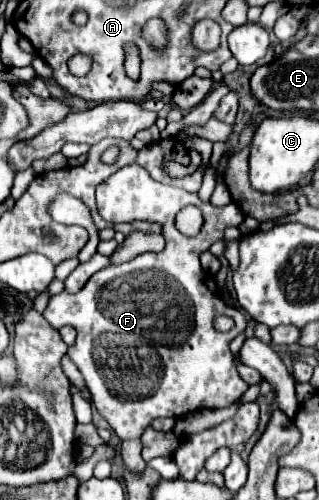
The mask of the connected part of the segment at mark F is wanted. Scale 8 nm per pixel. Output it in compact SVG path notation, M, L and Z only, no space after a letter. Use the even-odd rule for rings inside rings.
M134 164L120 168L120 170L118 170L116 174L112 174L108 180L104 180L104 182L96 188L96 202L98 202L98 212L100 212L100 216L102 216L104 220L108 220L108 222L110 222L110 220L162 221L163 235L166 241L164 252L160 252L160 254L156 254L156 252L144 252L144 254L138 254L134 260L124 262L124 264L120 264L120 266L108 266L108 268L96 272L94 276L90 276L90 280L84 284L84 288L82 288L80 292L70 294L70 292L62 290L60 294L54 294L54 296L50 298L48 308L46 308L44 318L48 320L48 324L50 324L52 328L72 326L72 328L76 330L78 336L76 336L76 340L74 340L74 346L68 348L68 356L70 356L70 360L76 364L76 368L80 370L80 374L84 376L86 388L90 390L92 402L94 402L94 406L98 408L98 412L108 420L110 428L116 432L116 436L118 436L120 440L132 440L132 438L140 438L142 432L148 428L148 424L150 424L154 418L158 418L158 416L184 416L184 414L190 414L190 412L196 412L196 410L204 410L204 408L226 408L226 406L234 404L236 400L240 400L242 394L248 390L248 384L246 384L246 382L238 376L238 372L236 372L236 358L234 358L234 354L230 352L228 342L230 342L234 336L238 336L240 332L244 332L244 328L246 328L246 318L242 316L242 312L232 310L232 308L228 308L228 306L224 304L224 300L218 296L218 288L216 288L214 278L202 270L200 260L198 260L198 256L200 256L204 250L208 250L214 242L218 242L218 240L224 238L224 230L226 230L226 228L238 226L238 224L244 220L244 214L240 212L240 208L238 208L236 204L228 204L228 206L224 206L224 208L216 208L216 206L212 206L210 202L202 202L202 200L198 198L198 194L190 194L190 192L186 192L186 190L180 190L180 188L174 188L174 186L166 186L166 184L160 184L160 182L152 180L150 174L148 174L142 166L134 166ZM188 204L198 206L198 208L202 210L202 216L204 216L204 224L202 224L200 232L198 232L196 236L192 236L192 238L190 238L190 236L184 236L184 234L176 228L176 222L174 222L174 220L176 220L176 214L178 214L184 206L188 206ZM218 316L228 316L228 318L232 318L232 320L234 320L232 330L228 330L228 332L218 332L218 330L214 328L214 318L218 318Z

